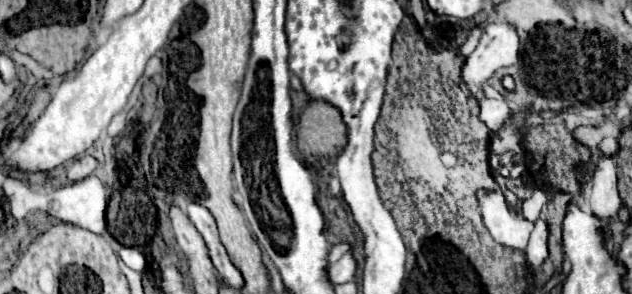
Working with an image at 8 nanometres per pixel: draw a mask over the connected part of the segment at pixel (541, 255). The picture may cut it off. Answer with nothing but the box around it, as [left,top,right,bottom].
[525,218,549,268]

